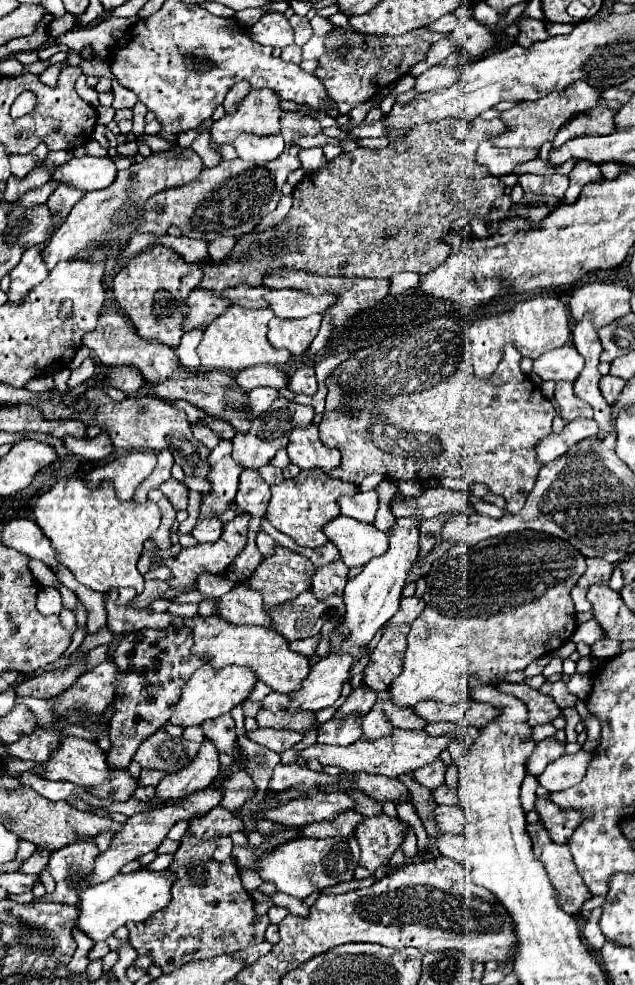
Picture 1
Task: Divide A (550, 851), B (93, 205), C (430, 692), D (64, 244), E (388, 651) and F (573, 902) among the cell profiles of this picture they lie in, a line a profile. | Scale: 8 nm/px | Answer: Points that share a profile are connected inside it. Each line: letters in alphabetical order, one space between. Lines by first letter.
A F
B D
C
E

